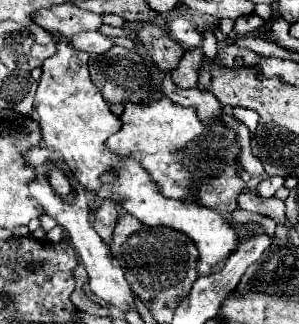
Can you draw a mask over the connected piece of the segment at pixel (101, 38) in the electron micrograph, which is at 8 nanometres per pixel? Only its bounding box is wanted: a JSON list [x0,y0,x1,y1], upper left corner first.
[70,31,114,53]

